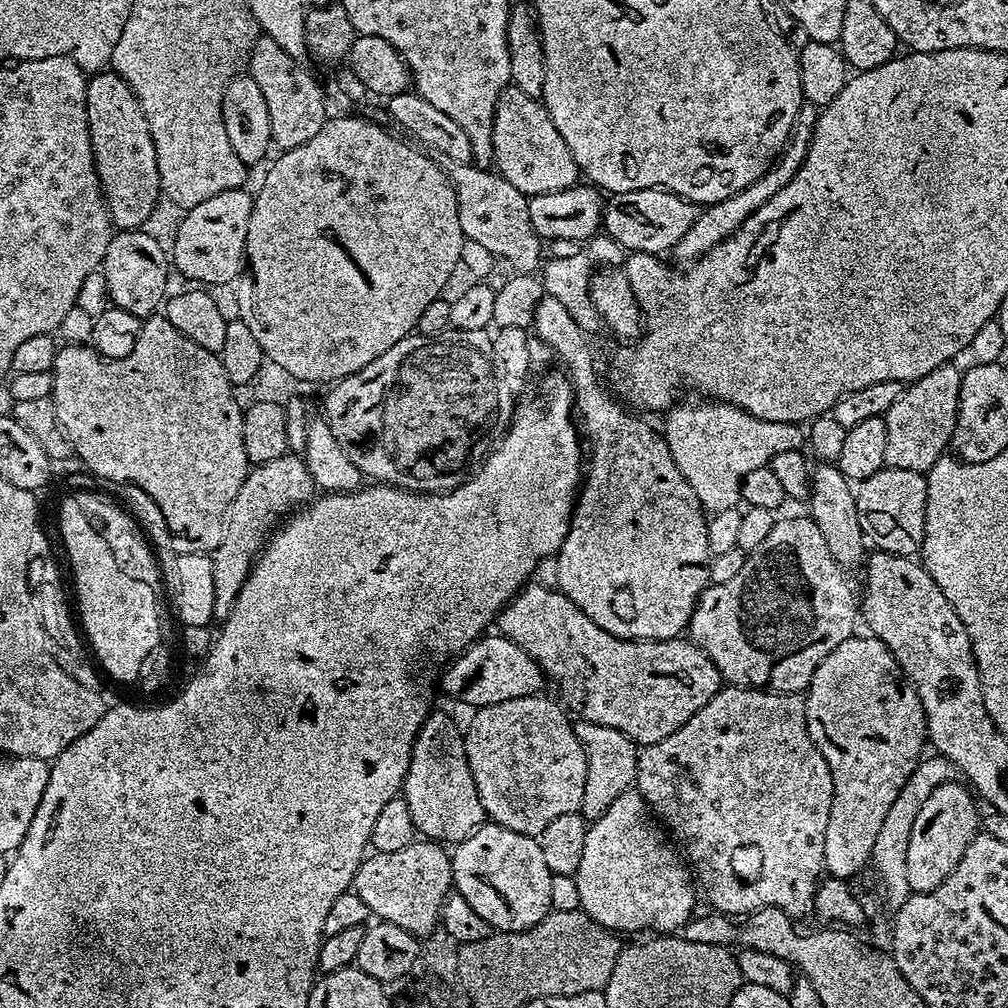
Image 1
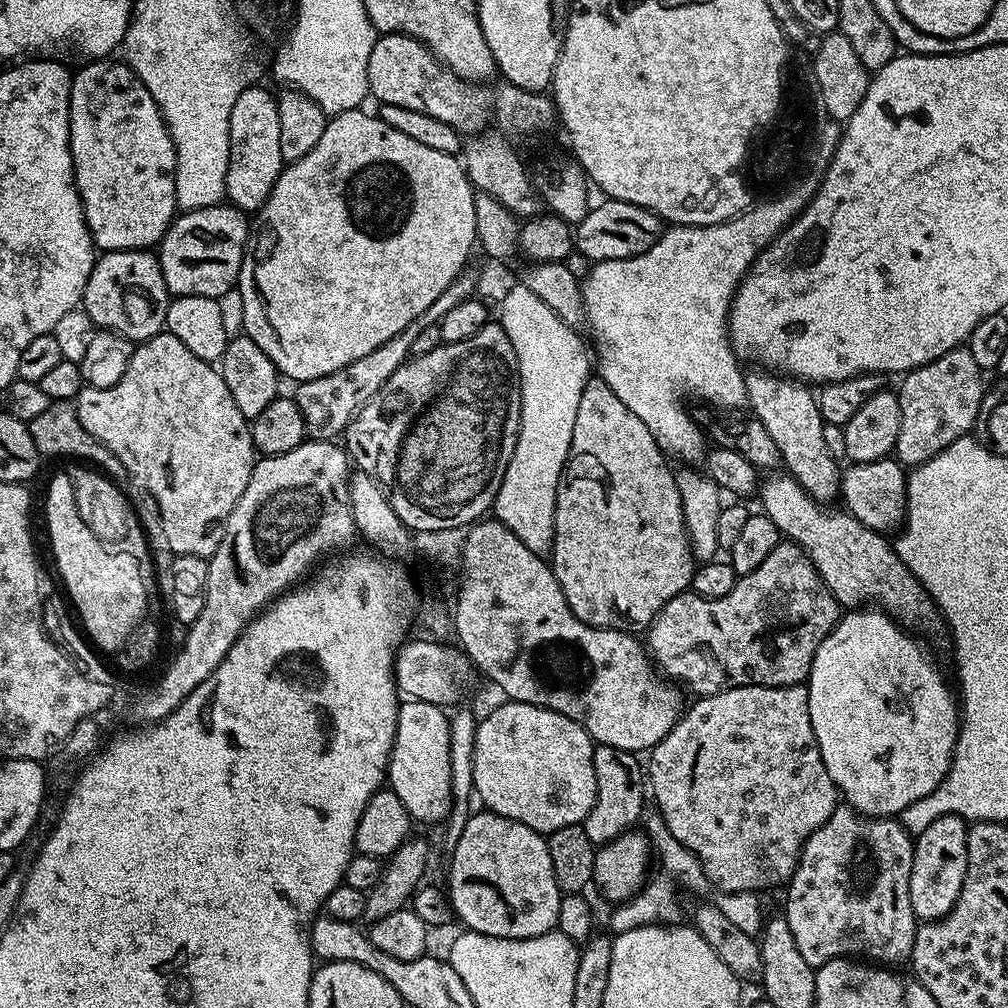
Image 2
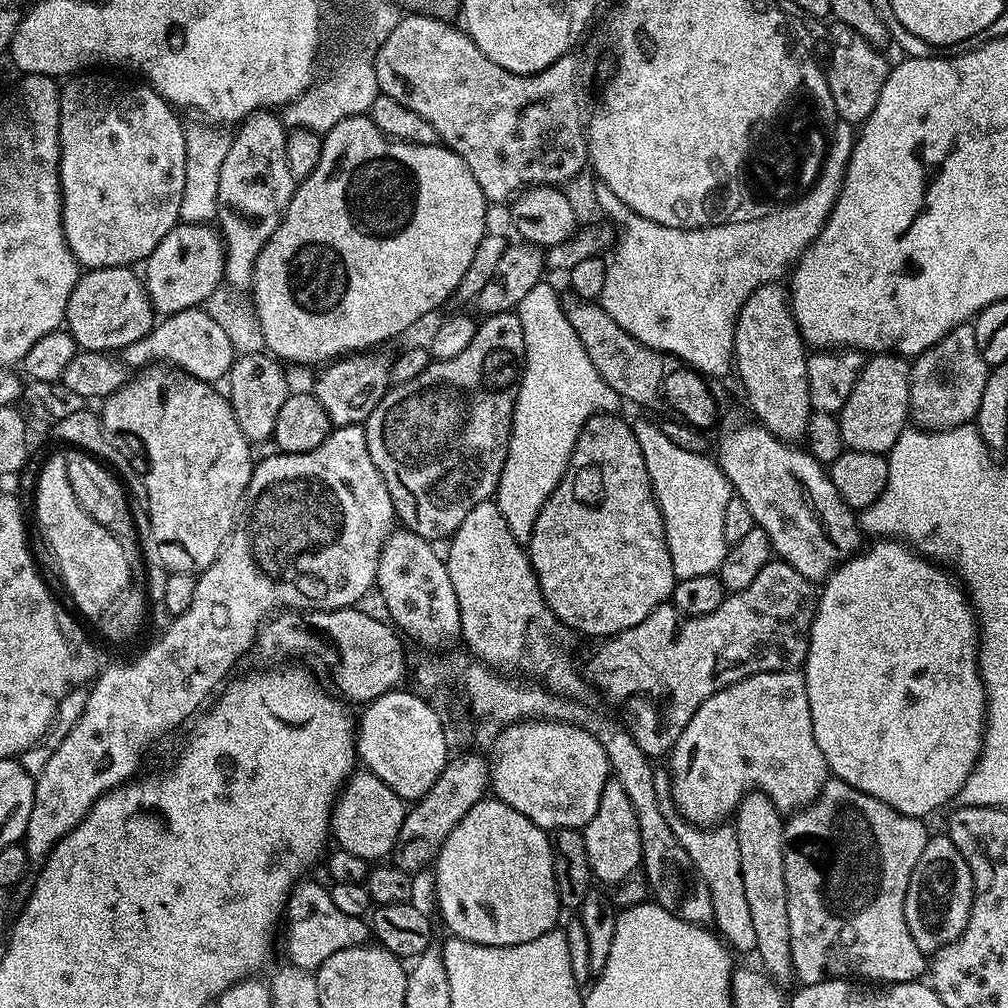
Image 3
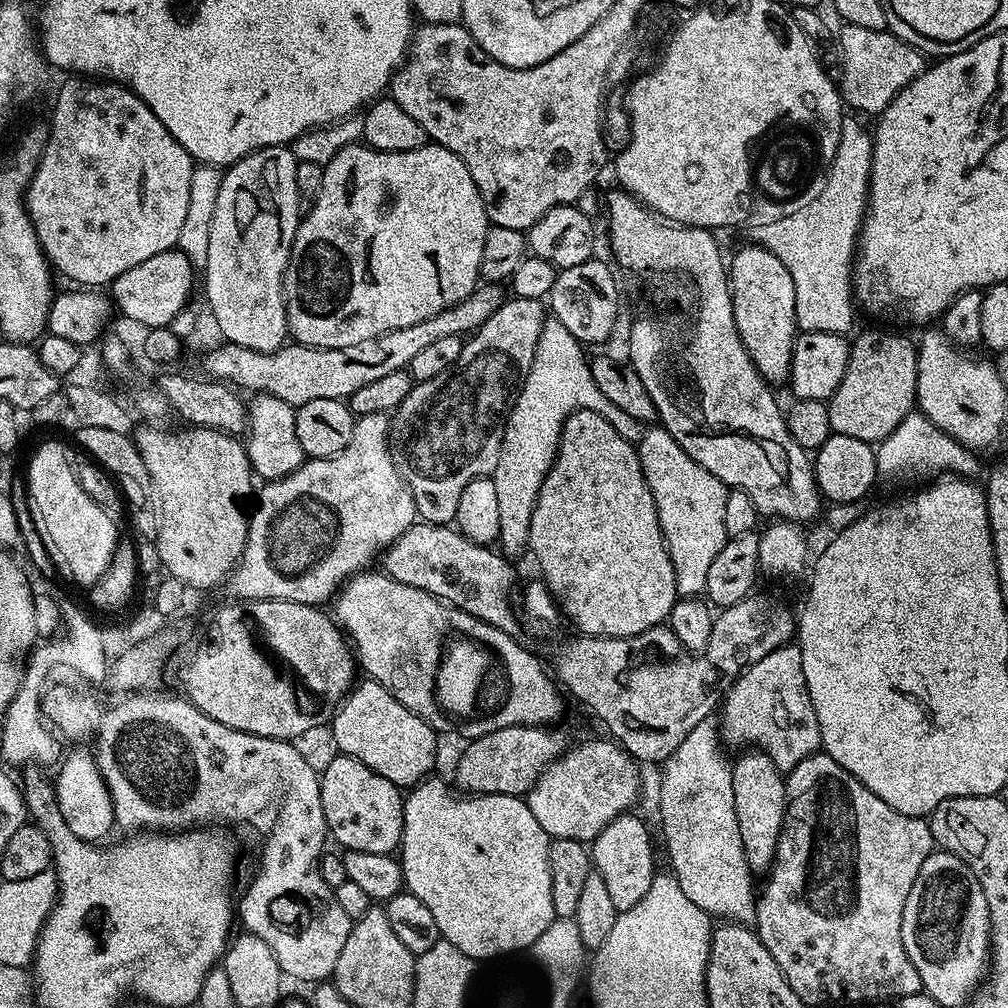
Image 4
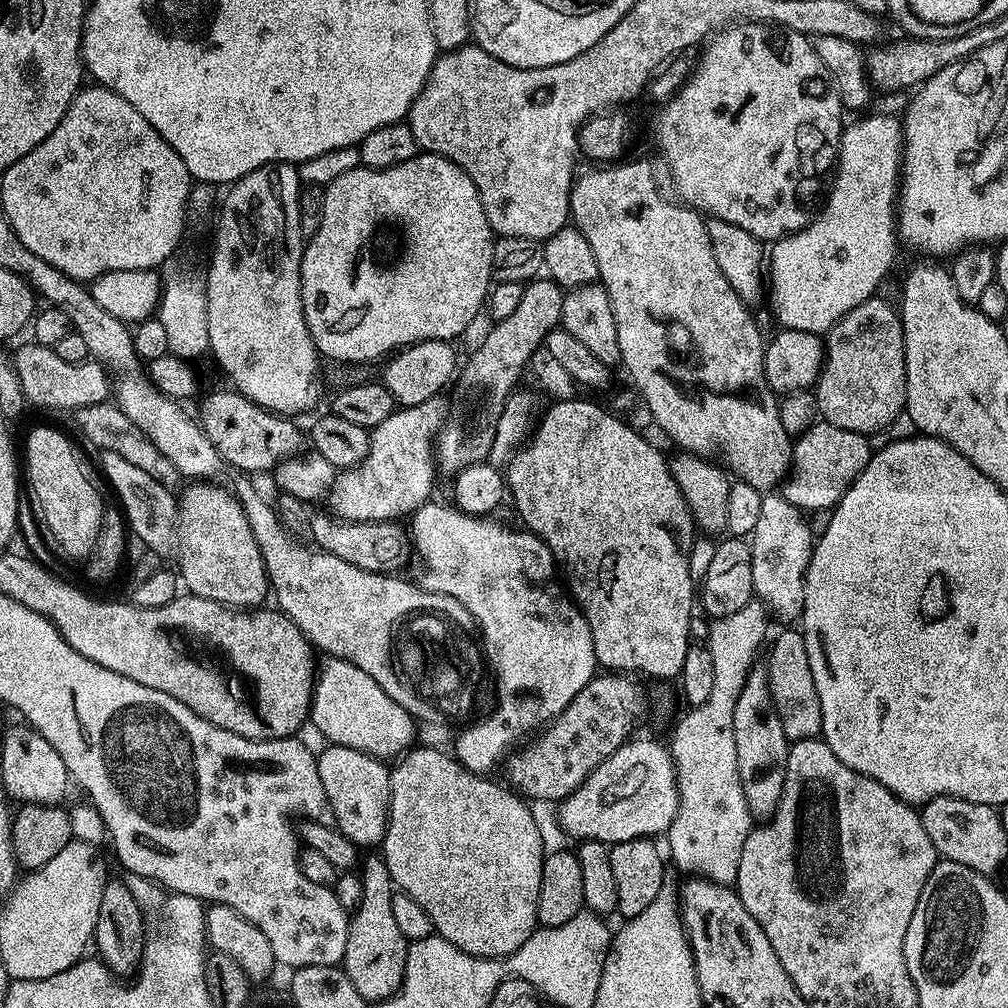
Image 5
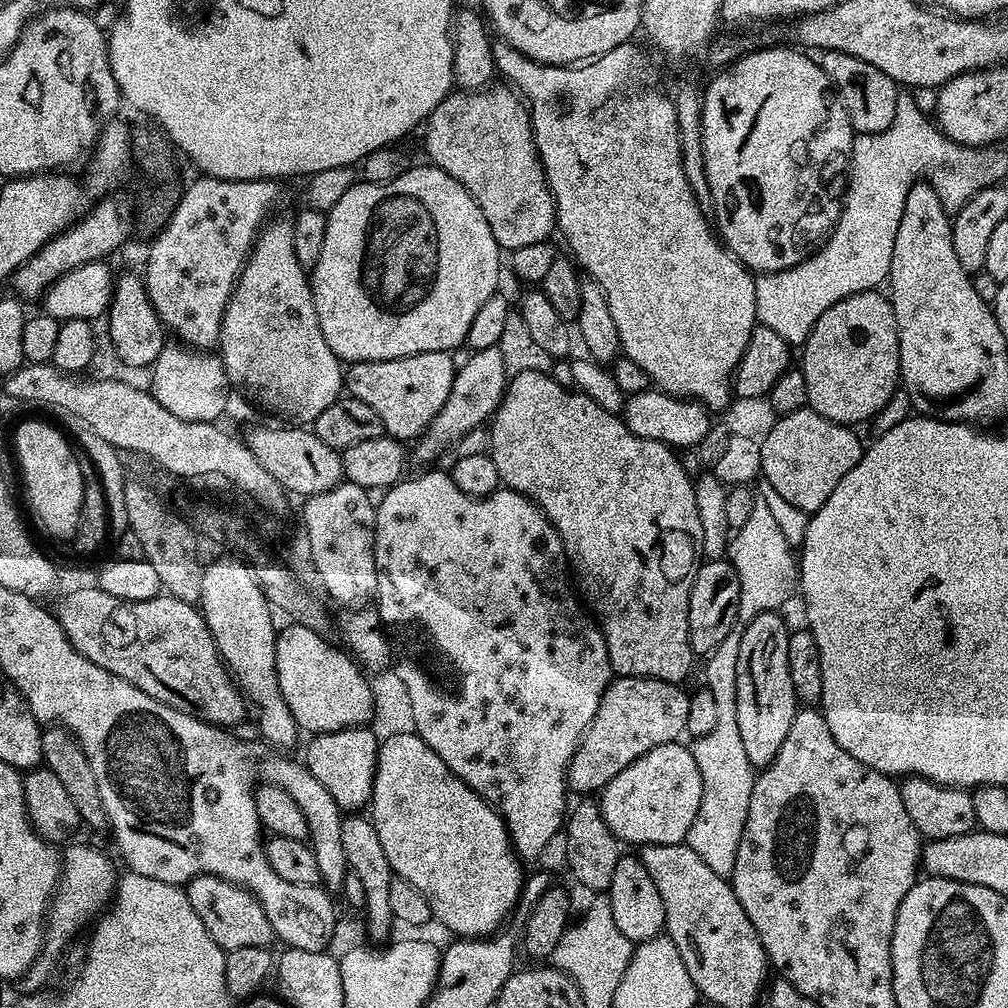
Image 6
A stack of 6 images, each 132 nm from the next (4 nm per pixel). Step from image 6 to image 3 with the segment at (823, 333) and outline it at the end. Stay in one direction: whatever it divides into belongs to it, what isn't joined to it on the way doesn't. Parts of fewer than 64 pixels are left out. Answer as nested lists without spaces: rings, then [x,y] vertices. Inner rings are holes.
[[[872,354],[865,359],[858,382],[854,382],[854,390],[850,390],[850,398],[846,398],[846,406],[838,414],[845,449],[886,454],[898,442],[910,420],[911,373],[912,365],[903,356]]]

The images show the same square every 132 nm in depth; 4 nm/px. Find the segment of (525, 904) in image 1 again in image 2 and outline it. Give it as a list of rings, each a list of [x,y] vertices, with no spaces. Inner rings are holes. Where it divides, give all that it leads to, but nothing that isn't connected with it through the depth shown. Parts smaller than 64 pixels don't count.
[[[479,811],[469,815],[456,847],[450,852],[452,869],[448,872],[447,891],[455,919],[460,919],[469,932],[481,932],[494,938],[521,940],[553,931],[558,924],[562,893],[554,878],[554,862],[550,862],[547,839],[541,833],[530,830],[530,826],[522,826],[522,822],[502,818],[497,812]]]

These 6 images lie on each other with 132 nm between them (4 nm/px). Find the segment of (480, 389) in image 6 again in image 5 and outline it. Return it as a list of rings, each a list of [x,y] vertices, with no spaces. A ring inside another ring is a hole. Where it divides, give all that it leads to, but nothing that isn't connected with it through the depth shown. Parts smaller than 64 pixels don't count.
[[[443,395],[431,396],[418,406],[397,407],[390,418],[371,429],[366,458],[352,468],[337,471],[328,490],[327,507],[339,519],[404,518],[429,503],[432,483],[438,477],[433,441],[450,412],[444,399]]]

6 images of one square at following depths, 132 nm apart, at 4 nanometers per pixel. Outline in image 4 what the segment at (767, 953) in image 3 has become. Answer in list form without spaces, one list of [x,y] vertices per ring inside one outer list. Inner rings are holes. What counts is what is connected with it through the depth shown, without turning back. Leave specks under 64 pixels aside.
[[[744,750],[732,764],[734,782],[734,814],[738,814],[738,834],[742,834],[742,850],[753,874],[767,873],[772,867],[778,838],[784,825],[784,811],[788,808],[786,776],[776,769],[766,753]]]

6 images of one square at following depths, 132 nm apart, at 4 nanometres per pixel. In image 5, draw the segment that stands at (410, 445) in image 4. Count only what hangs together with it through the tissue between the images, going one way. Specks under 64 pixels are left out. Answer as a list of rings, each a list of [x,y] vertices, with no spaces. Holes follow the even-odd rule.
[[[533,279],[525,287],[522,302],[518,302],[510,318],[495,321],[488,337],[473,350],[472,357],[465,364],[463,361],[458,381],[460,380],[460,400],[464,403],[464,408],[457,412],[455,409],[445,419],[434,441],[434,459],[441,473],[455,474],[466,466],[482,464],[489,459],[495,428],[504,403],[520,384],[520,375],[529,367],[532,353],[543,345],[544,337],[549,336],[553,328],[561,323],[565,293],[555,280],[540,279]]]

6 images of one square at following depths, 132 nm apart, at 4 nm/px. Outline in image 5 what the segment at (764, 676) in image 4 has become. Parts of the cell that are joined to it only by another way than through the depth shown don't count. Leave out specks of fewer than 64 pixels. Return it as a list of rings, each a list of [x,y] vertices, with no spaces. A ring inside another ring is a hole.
[[[803,631],[780,632],[772,644],[772,653],[766,663],[768,685],[772,704],[776,707],[782,730],[789,741],[811,740],[821,735],[822,706],[818,702],[818,690],[814,690],[814,674],[810,674],[810,658],[806,658],[806,642]]]

